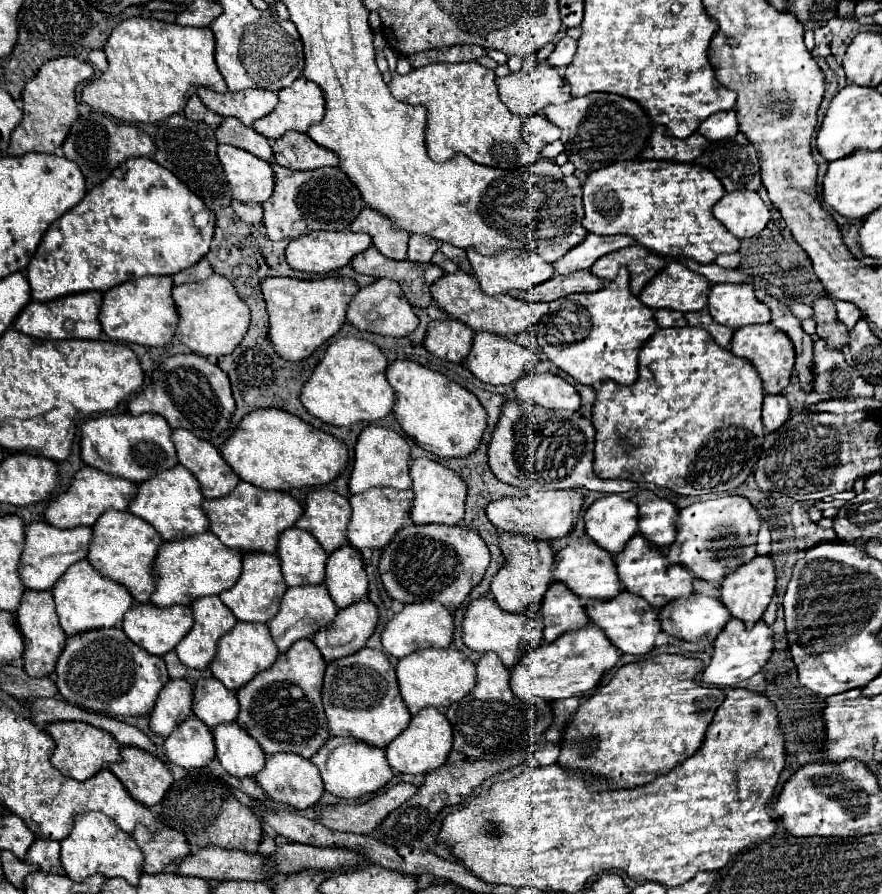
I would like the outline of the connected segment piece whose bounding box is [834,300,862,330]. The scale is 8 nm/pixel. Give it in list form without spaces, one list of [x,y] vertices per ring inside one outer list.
[[[834,300],[834,304],[836,304],[838,318],[846,324],[846,328],[848,328],[848,330],[852,330],[852,328],[854,328],[854,324],[862,318],[860,310],[858,310],[854,304],[850,304],[850,302],[842,302],[842,300]]]

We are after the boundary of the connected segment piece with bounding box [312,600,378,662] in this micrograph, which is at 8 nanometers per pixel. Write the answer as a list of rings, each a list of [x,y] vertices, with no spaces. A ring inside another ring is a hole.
[[[370,600],[354,602],[346,610],[338,610],[334,622],[314,634],[312,642],[318,646],[326,662],[354,654],[366,646],[378,622],[378,610]]]

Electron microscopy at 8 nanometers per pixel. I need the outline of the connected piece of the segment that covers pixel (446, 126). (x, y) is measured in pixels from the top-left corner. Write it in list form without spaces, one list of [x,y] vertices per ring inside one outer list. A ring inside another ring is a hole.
[[[478,62],[464,64],[428,64],[406,76],[392,74],[390,92],[406,104],[422,104],[428,110],[426,148],[434,162],[450,160],[458,154],[490,168],[528,166],[538,156],[522,142],[520,118],[510,114],[496,90],[496,76]]]

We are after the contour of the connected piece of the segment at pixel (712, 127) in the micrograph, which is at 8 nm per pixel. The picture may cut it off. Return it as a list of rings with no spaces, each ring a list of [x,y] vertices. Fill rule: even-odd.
[[[716,112],[710,118],[706,118],[698,132],[708,138],[710,142],[722,140],[722,138],[734,138],[734,134],[738,134],[738,120],[736,120],[736,112]]]

